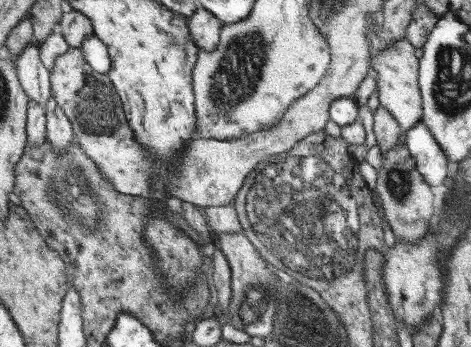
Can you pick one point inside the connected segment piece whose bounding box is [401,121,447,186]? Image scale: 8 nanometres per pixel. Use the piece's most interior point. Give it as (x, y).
(431, 162)

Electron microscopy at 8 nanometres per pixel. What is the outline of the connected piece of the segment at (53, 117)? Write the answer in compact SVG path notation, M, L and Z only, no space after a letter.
M51 96L46 112L48 140L55 151L58 151L59 154L65 154L77 139L74 133L76 128L65 114L65 111L59 108L55 96Z

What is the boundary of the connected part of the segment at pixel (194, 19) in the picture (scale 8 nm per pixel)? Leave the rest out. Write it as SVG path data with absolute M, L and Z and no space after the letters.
M202 7L189 18L191 36L200 50L215 52L221 42L222 22L207 8Z

